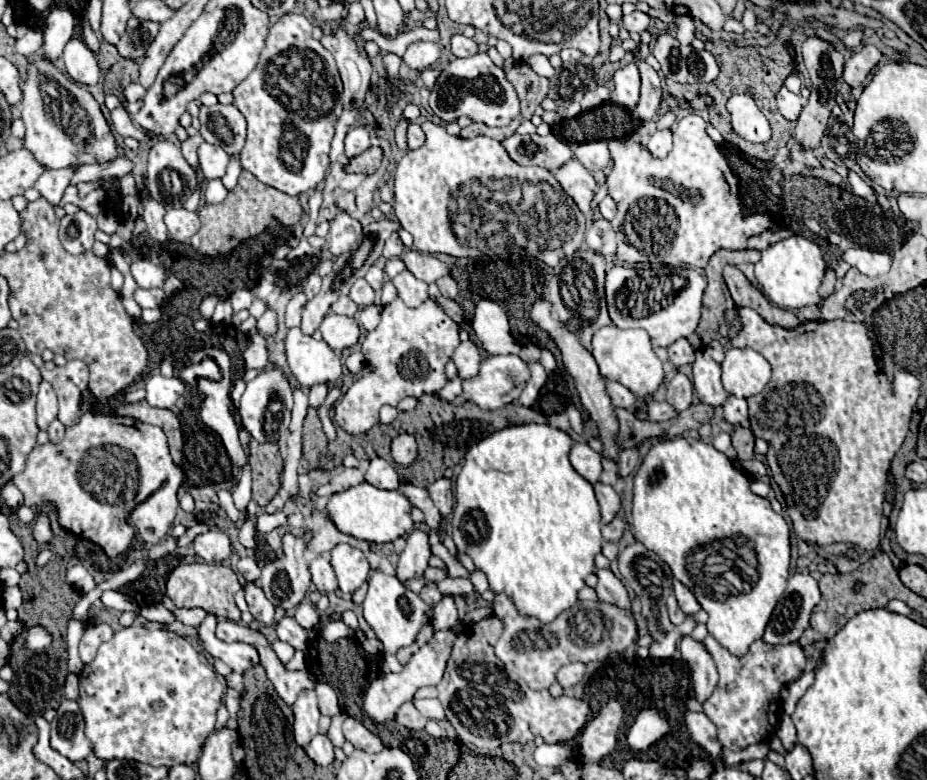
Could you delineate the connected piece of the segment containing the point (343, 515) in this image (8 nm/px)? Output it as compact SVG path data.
M359 483L357 487L331 495L327 505L327 513L333 519L333 523L337 523L339 531L373 543L387 543L395 541L397 537L409 535L415 529L411 519L411 509L413 507L403 493L377 489L369 483Z

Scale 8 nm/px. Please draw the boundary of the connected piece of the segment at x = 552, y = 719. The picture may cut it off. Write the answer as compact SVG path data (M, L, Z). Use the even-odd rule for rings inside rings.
M487 617L467 625L455 641L445 675L437 685L439 701L447 721L457 731L461 743L483 749L495 749L495 735L501 743L531 743L541 737L545 743L563 743L573 739L585 727L591 707L577 697L551 697L549 691L533 691L525 681L507 677L503 663L495 657L493 645L503 633L503 623L497 617Z

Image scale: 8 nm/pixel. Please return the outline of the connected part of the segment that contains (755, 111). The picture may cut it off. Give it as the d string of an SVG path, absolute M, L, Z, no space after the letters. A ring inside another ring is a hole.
M733 95L728 99L726 108L731 115L733 131L743 139L752 143L766 143L771 139L771 126L749 95ZM735 111L743 111L739 119L735 119Z

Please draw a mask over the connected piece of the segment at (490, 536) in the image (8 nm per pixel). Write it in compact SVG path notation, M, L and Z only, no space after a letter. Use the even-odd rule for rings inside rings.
M539 423L509 425L501 431L491 433L489 437L481 439L473 447L469 447L469 451L465 455L465 461L463 461L463 467L461 467L461 473L457 475L457 481L455 481L455 501L457 501L457 505L455 505L455 511L453 511L451 525L453 525L453 541L455 541L457 549L467 553L473 559L475 567L481 569L487 575L489 587L495 593L509 595L523 615L533 615L533 617L541 619L541 623L553 621L561 611L569 609L577 601L577 591L581 587L585 587L585 577L595 571L593 559L595 559L597 553L601 553L601 543L603 543L601 515L599 515L599 505L597 505L597 499L595 499L595 493L593 493L593 485L589 481L585 481L571 467L571 463L569 463L571 447L573 447L573 439L569 437L569 433L565 433L561 429L553 429L547 423L541 423L541 425Z

